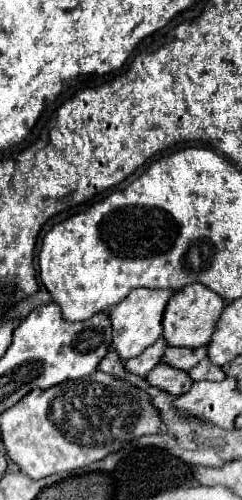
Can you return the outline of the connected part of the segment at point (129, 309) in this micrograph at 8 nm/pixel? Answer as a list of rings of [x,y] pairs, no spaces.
[[[137,289],[131,291],[131,295],[127,295],[127,299],[121,301],[117,307],[113,307],[113,311],[109,311],[109,319],[113,327],[111,349],[119,355],[119,359],[131,359],[141,355],[147,347],[151,347],[161,337],[161,311],[165,309],[169,295],[173,295],[173,291]]]

